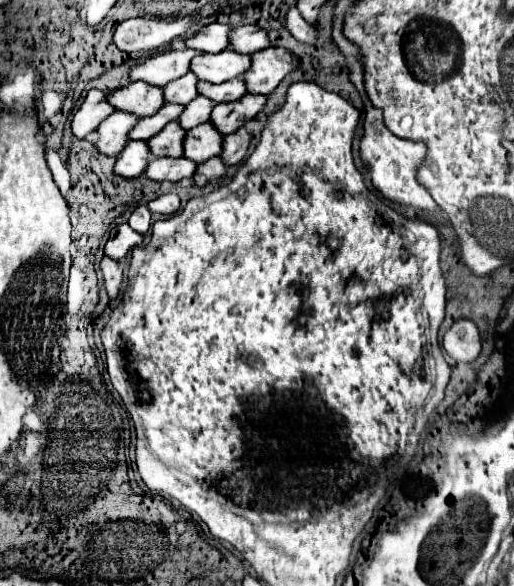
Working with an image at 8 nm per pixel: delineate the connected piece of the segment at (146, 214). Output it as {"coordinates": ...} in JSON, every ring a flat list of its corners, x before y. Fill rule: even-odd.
{"coordinates":[[137,206,129,218,129,226,139,232,139,234,145,234,151,226,151,212,147,206]]}

